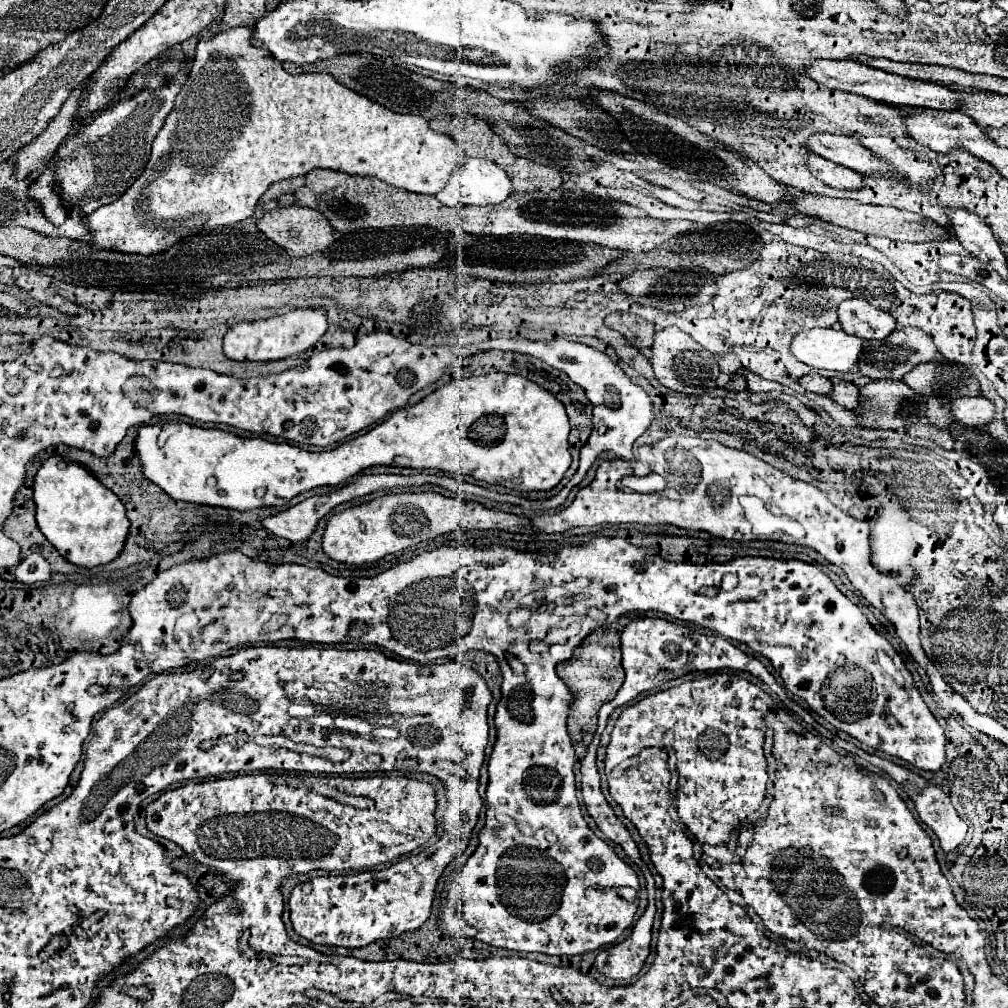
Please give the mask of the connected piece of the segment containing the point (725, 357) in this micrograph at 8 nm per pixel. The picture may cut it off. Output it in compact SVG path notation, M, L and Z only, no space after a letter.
M730 352L730 354L722 354L720 360L718 360L718 364L720 364L720 370L722 370L724 374L734 374L734 372L738 372L738 370L742 368L738 356L734 356L732 352Z

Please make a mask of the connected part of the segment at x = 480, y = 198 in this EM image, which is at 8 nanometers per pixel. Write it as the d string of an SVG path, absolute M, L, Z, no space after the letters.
M466 158L436 198L446 206L462 208L468 204L500 204L510 192L511 180L500 166L482 158Z

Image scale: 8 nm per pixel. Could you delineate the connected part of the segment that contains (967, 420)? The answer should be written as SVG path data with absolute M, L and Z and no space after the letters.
M984 396L978 398L958 398L952 402L952 414L958 418L964 426L972 428L984 428L992 422L996 412L996 406Z

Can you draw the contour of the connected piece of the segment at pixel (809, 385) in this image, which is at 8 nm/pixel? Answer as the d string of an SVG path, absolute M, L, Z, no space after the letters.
M806 374L806 376L800 378L800 384L802 384L806 390L814 392L814 394L830 394L830 390L832 390L830 378L824 378L824 376L820 376L820 374Z

